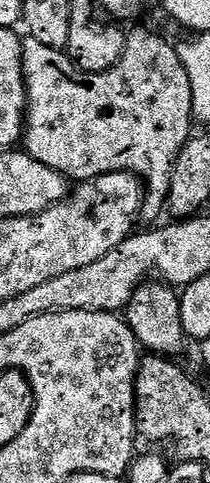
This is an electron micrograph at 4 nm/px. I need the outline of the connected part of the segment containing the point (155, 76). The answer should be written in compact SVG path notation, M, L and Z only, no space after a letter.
M136 31L129 34L124 40L124 52L117 61L116 66L109 71L103 71L97 75L82 77L79 65L73 61L67 53L58 49L50 49L50 45L42 45L42 41L34 41L31 37L23 40L24 45L24 84L28 86L28 109L26 112L26 126L22 140L23 150L27 151L34 161L42 161L42 165L50 165L50 169L57 171L69 181L87 181L96 179L99 175L106 173L118 173L128 171L137 179L141 180L147 191L147 198L144 200L143 218L156 219L160 210L165 210L166 200L169 198L172 189L172 174L176 169L176 162L182 153L184 146L188 144L190 136L194 131L194 120L192 117L192 90L190 89L190 77L178 57L176 47L168 44L160 35L152 31Z

